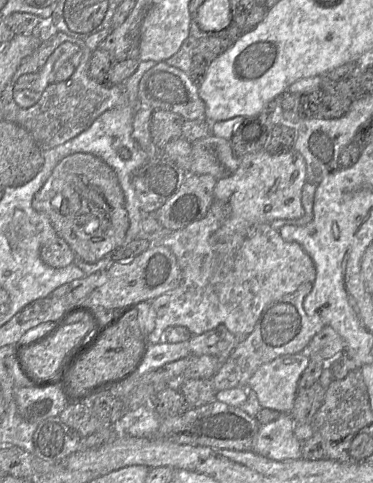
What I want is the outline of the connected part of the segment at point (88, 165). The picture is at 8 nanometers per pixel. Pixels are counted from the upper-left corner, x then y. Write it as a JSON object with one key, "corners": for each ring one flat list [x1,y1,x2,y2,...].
{"corners":[[75,153,62,159,35,194,32,207,47,216,57,235,87,263,113,254,126,242,129,216,116,172,100,157]]}

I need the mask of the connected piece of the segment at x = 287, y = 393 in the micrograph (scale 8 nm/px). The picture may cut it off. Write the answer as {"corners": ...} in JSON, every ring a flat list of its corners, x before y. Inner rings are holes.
{"corners":[[306,352,278,357,260,366,249,379,246,388,256,393,262,408,291,413,299,379,309,360]]}

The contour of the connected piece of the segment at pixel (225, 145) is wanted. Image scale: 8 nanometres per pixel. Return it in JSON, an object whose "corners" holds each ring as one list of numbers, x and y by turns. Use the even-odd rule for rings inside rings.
{"corners":[[209,135,192,142,192,165,189,174,208,174,217,180,232,175,240,164,230,140]]}

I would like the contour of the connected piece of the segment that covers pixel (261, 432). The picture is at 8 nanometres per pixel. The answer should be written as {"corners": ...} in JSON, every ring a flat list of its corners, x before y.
{"corners":[[282,414,277,420,259,425,252,451,272,460,302,458,302,442,294,435,294,419]]}

